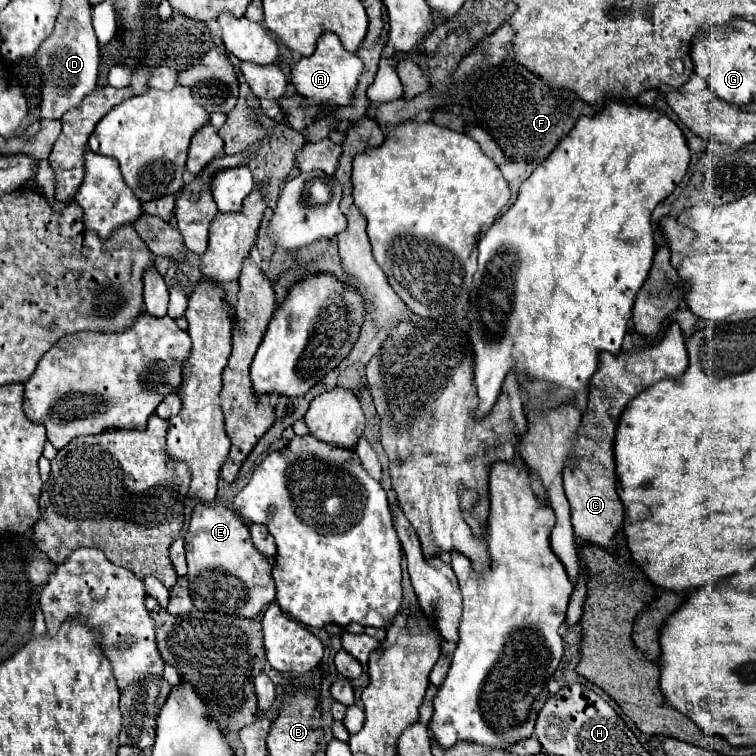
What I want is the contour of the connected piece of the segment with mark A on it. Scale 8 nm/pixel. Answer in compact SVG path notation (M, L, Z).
M322 32L318 38L316 52L308 58L300 58L292 66L290 82L294 84L294 88L298 90L300 96L304 96L306 100L310 100L314 104L330 100L336 106L346 106L352 100L352 94L356 90L362 70L364 70L362 60L354 52L344 50L344 46L340 44L340 40L334 32Z

